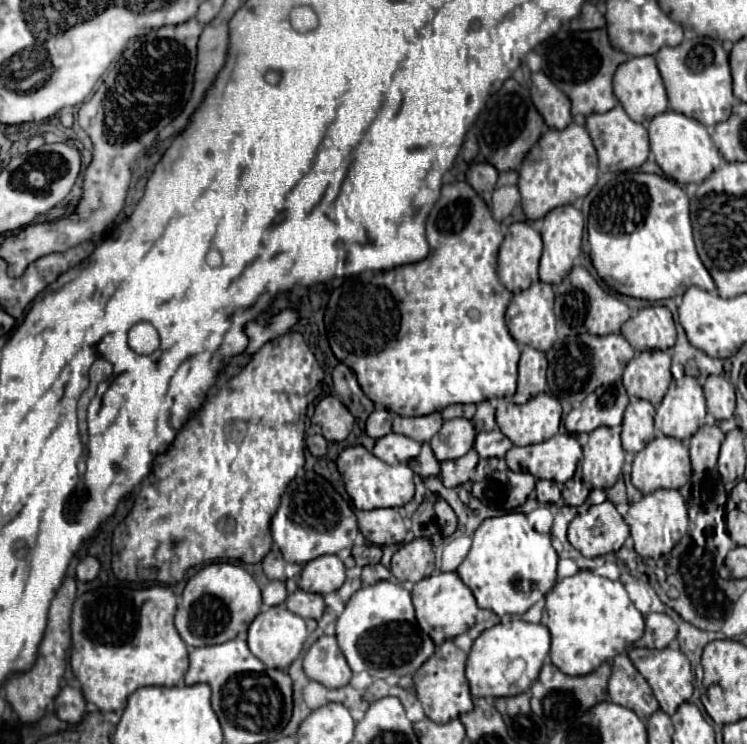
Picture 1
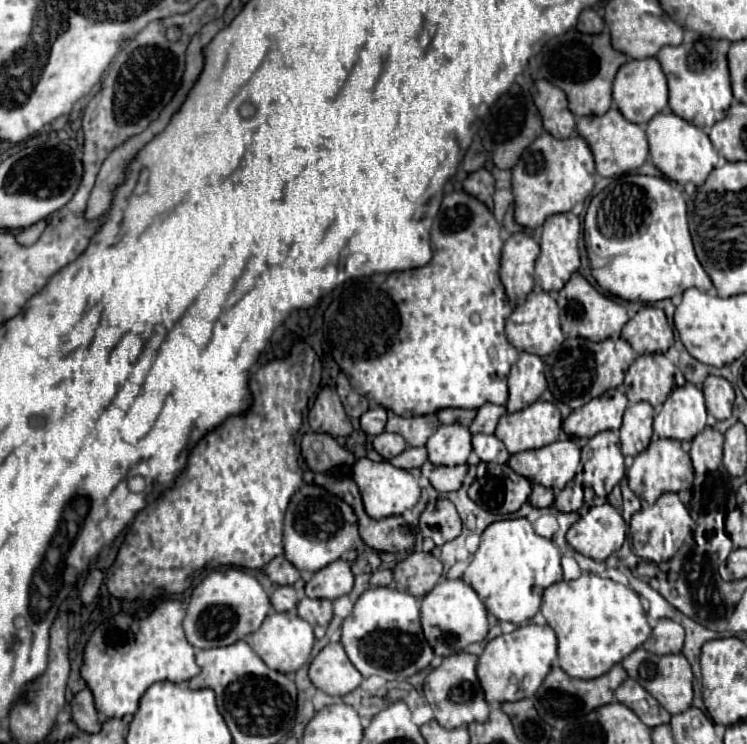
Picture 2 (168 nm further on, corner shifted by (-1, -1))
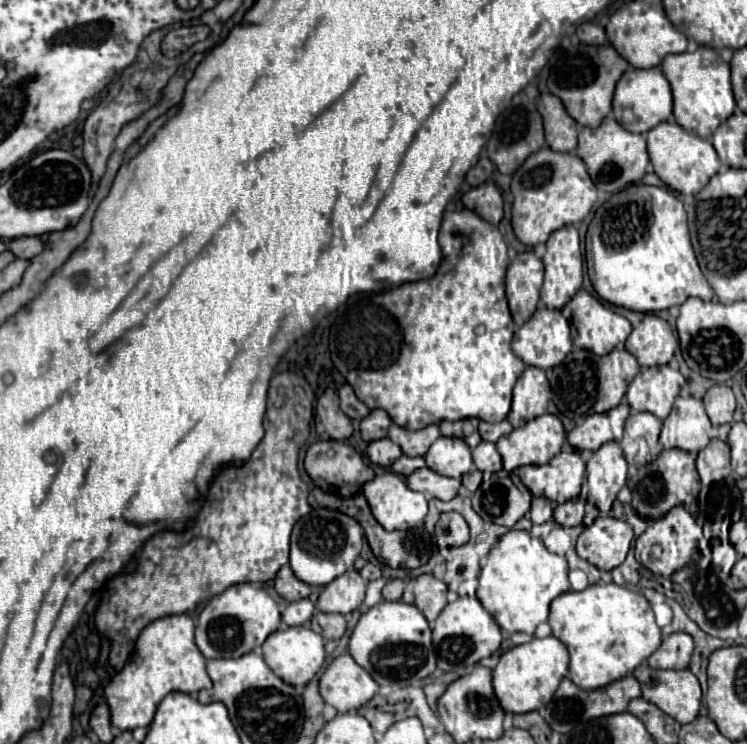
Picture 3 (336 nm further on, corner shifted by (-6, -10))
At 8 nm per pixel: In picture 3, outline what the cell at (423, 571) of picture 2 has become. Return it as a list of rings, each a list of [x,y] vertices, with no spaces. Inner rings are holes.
[[[421,574],[407,582],[401,600],[417,606],[423,616],[433,622],[447,604],[447,584],[433,574]]]

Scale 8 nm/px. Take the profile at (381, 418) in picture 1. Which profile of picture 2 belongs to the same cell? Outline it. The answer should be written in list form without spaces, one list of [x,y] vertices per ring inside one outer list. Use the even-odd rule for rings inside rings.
[[[376,405],[372,409],[368,409],[362,417],[360,417],[360,427],[364,433],[368,435],[378,435],[384,431],[386,425],[386,409]]]

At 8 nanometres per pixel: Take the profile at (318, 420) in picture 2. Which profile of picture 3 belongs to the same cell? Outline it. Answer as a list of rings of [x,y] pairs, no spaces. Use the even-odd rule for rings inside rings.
[[[325,390],[315,408],[315,430],[323,440],[347,440],[353,434],[351,420],[339,408],[339,396]]]

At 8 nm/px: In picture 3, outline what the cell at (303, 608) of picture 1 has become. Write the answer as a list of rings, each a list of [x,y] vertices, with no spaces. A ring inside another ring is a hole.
[[[315,612],[311,618],[311,630],[321,634],[325,640],[339,640],[345,634],[345,618],[341,614]]]

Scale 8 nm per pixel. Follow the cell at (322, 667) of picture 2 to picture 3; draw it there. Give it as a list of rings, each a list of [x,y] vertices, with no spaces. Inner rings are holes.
[[[351,654],[337,656],[319,678],[323,700],[337,712],[361,708],[373,698],[377,688],[377,682],[351,658]]]

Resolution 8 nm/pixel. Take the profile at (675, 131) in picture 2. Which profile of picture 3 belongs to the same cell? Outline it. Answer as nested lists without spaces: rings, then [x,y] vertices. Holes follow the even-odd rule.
[[[675,122],[657,124],[647,134],[647,150],[649,150],[651,164],[655,168],[655,174],[667,186],[671,186],[671,190],[681,192],[683,196],[699,194],[699,190],[703,190],[703,186],[707,186],[711,176],[715,176],[723,166],[725,167],[725,164],[717,158],[715,148],[711,146],[709,140],[705,140],[697,134],[689,134]]]

